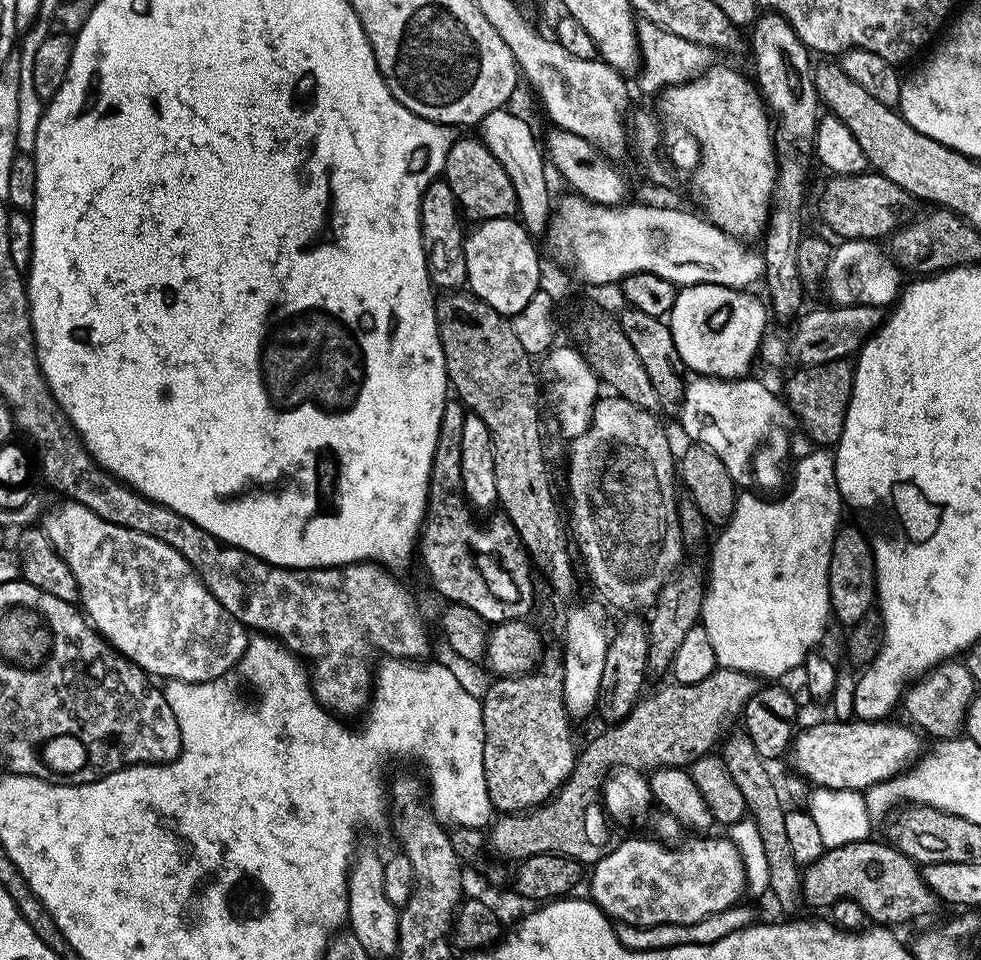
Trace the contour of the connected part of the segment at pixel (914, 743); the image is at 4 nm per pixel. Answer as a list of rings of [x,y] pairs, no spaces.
[[[852,718],[849,724],[844,720],[832,720],[829,724],[801,727],[790,745],[791,771],[805,778],[809,785],[851,792],[864,792],[870,786],[889,780],[891,776],[899,776],[921,755],[922,736],[907,723],[888,723],[887,719]]]

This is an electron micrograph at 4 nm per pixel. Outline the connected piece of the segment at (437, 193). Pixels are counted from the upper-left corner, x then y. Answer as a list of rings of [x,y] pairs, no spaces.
[[[442,178],[426,186],[420,203],[420,233],[424,235],[424,255],[428,258],[428,279],[432,287],[445,293],[463,289],[468,282],[466,274],[466,250],[464,237],[466,229],[460,225],[462,209],[456,203],[454,190]]]

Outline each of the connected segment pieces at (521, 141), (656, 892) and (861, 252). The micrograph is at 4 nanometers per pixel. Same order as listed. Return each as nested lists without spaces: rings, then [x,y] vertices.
[[[507,107],[494,110],[482,121],[482,139],[485,146],[494,154],[494,158],[498,158],[498,162],[502,162],[502,166],[506,170],[506,174],[510,178],[510,182],[516,191],[516,202],[518,205],[518,219],[524,225],[524,229],[529,232],[534,238],[540,238],[547,233],[548,222],[554,211],[554,196],[548,193],[548,176],[544,173],[546,169],[546,156],[542,151],[541,141],[536,140],[536,136],[532,133],[532,128],[520,116],[515,116],[514,113],[508,112]]]
[[[729,839],[704,840],[701,844],[688,844],[685,848],[665,846],[652,840],[624,840],[598,863],[591,865],[590,899],[613,921],[633,924],[638,928],[658,927],[659,924],[690,924],[741,903],[740,895],[744,896],[746,892],[743,858]]]
[[[840,240],[832,249],[832,257],[824,271],[822,288],[828,291],[828,296],[836,306],[874,306],[883,309],[884,304],[891,305],[899,297],[902,291],[900,284],[901,269],[897,268],[895,260],[879,243],[870,240]]]

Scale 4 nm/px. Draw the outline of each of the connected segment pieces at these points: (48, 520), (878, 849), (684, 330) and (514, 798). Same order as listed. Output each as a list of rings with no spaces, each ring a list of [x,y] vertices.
[[[75,502],[60,503],[64,504],[56,504],[53,508],[51,505],[43,513],[42,527],[50,538],[50,542],[54,542],[54,550],[58,550],[58,554],[64,559],[66,566],[70,566],[70,570],[74,570],[74,578],[78,578],[79,603],[82,605],[85,617],[119,655],[131,661],[137,668],[142,669],[149,677],[164,676],[165,681],[181,680],[191,684],[201,684],[227,677],[231,673],[228,671],[231,668],[233,671],[239,665],[242,654],[246,654],[246,646],[250,639],[249,629],[245,628],[242,622],[238,622],[238,618],[234,618],[234,614],[224,611],[218,598],[214,598],[214,594],[210,594],[210,590],[200,581],[200,577],[196,575],[190,562],[186,562],[186,558],[182,558],[182,554],[178,554],[178,550],[166,546],[166,542],[158,542],[158,538],[154,538],[150,534],[138,534],[138,530],[126,530],[126,526],[114,526],[110,522],[98,518],[98,514],[94,514],[94,510],[81,504]]]
[[[876,838],[852,841],[849,844],[829,848],[813,864],[807,865],[802,872],[802,900],[812,908],[831,909],[834,902],[853,900],[862,906],[865,917],[876,926],[897,926],[907,920],[916,920],[919,916],[928,916],[938,906],[937,896],[926,886],[924,873],[916,861],[902,854],[896,847],[887,843],[879,844]]]
[[[686,284],[677,291],[674,306],[666,319],[668,329],[674,334],[674,346],[678,346],[678,358],[689,373],[712,376],[715,380],[740,380],[751,373],[748,371],[752,368],[752,359],[757,359],[760,344],[770,328],[770,312],[765,301],[752,294],[748,290],[727,288],[721,284]]]
[[[537,667],[523,676],[493,679],[488,693],[483,693],[480,709],[484,727],[482,762],[486,774],[486,790],[497,813],[527,812],[552,799],[576,768],[578,744],[572,741],[572,725],[563,702],[561,673],[554,667]]]

